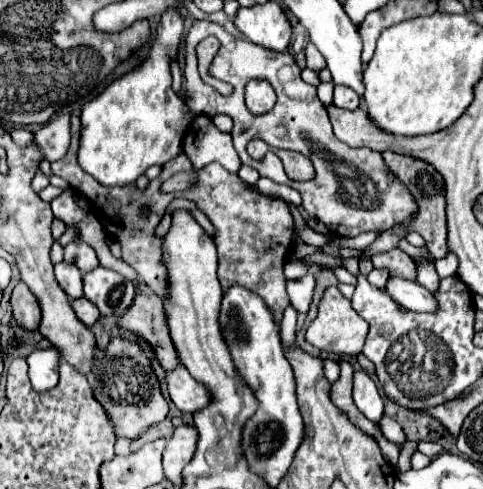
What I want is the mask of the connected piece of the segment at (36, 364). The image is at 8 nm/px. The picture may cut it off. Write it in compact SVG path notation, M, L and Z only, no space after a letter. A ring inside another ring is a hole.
M54 347L50 349L36 349L34 353L28 355L28 365L30 365L30 371L28 371L28 377L30 377L30 383L36 391L44 393L48 389L54 389L58 385L58 361L60 361L60 355Z

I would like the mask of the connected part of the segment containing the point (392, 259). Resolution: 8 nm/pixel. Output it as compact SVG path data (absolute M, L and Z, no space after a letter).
M400 249L378 253L372 257L372 263L376 269L386 269L390 277L404 277L404 279L416 281L416 273L418 273L416 261Z

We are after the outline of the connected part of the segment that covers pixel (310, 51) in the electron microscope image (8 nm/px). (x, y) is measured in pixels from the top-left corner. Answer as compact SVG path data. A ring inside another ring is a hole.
M308 43L304 51L306 51L306 67L310 67L314 71L318 71L318 69L324 67L324 55L312 43Z

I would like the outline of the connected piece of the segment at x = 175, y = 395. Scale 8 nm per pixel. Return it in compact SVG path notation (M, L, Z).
M184 365L166 371L166 387L174 405L184 413L196 413L210 403L206 387L196 383Z

